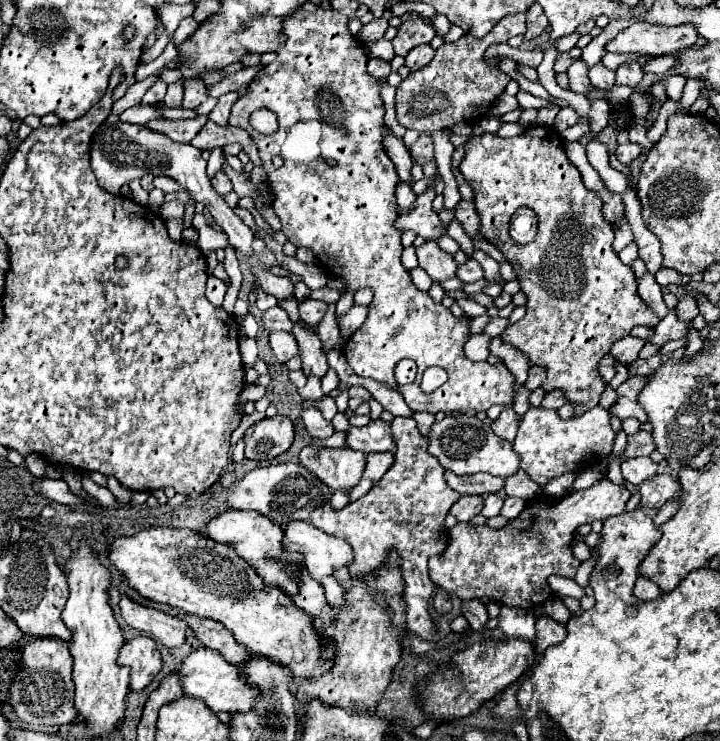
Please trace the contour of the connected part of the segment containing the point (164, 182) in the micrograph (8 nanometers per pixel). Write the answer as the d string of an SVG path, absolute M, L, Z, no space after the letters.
M154 177L154 187L164 193L176 193L180 189L180 185L170 177Z

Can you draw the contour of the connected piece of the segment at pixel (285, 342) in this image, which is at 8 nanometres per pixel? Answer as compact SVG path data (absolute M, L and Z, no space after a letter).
M272 331L270 333L270 347L272 347L272 353L276 355L276 359L280 363L286 363L294 355L298 355L298 345L296 345L296 339L292 333Z

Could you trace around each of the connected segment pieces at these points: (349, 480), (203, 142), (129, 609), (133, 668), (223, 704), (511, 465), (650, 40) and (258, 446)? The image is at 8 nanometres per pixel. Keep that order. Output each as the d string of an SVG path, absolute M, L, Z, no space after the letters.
M308 445L300 451L300 465L328 485L330 491L352 489L362 479L366 455L348 447L326 449Z
M208 121L190 143L196 149L200 149L200 151L214 149L214 147L224 147L228 143L242 143L242 147L248 153L248 157L250 157L252 163L262 167L262 161L260 161L256 143L254 143L254 139L244 129L232 127L232 125L220 127L214 121Z
M122 595L120 599L120 613L124 621L138 629L150 633L156 641L160 641L164 647L180 647L184 643L184 633L186 633L186 623L178 621L172 615L166 615L156 609L148 609L142 605L136 605L130 597Z
M140 635L122 645L118 665L130 667L130 689L140 691L150 685L154 675L160 671L162 659L156 643L150 637Z
M200 647L200 649L192 651L182 661L178 673L180 673L180 683L182 683L182 689L184 689L184 695L190 697L190 699L204 701L214 713L220 713L220 711L244 713L252 707L254 699L260 695L258 689L244 683L244 675L238 673L238 669L234 665L230 665L228 661L218 657L218 651L212 651L212 649L206 649L206 647Z
M446 415L442 421L436 421L430 429L430 445L428 453L434 455L440 465L456 475L474 475L474 473L490 473L498 477L510 477L518 471L518 455L514 453L512 445L492 433L488 425L482 425L476 417L454 417Z
M634 23L606 45L610 53L636 53L648 57L676 55L696 43L698 35L692 25L662 27L652 23Z
M274 415L252 425L244 433L246 459L264 461L288 451L294 441L294 425L284 415Z

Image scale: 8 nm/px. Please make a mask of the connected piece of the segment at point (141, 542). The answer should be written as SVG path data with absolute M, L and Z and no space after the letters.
M158 527L158 529L140 531L130 537L114 539L108 545L108 559L122 573L124 581L132 589L136 589L142 597L222 623L236 637L236 641L244 645L248 651L270 657L272 661L290 667L294 677L320 677L332 665L330 659L334 649L318 639L316 631L312 629L312 617L300 611L290 601L290 597L284 591L280 591L276 585L266 585L258 577L254 567L242 561L242 557L238 557L238 553L234 553L234 549L230 549L228 545L214 543L206 535L196 533L192 529Z

